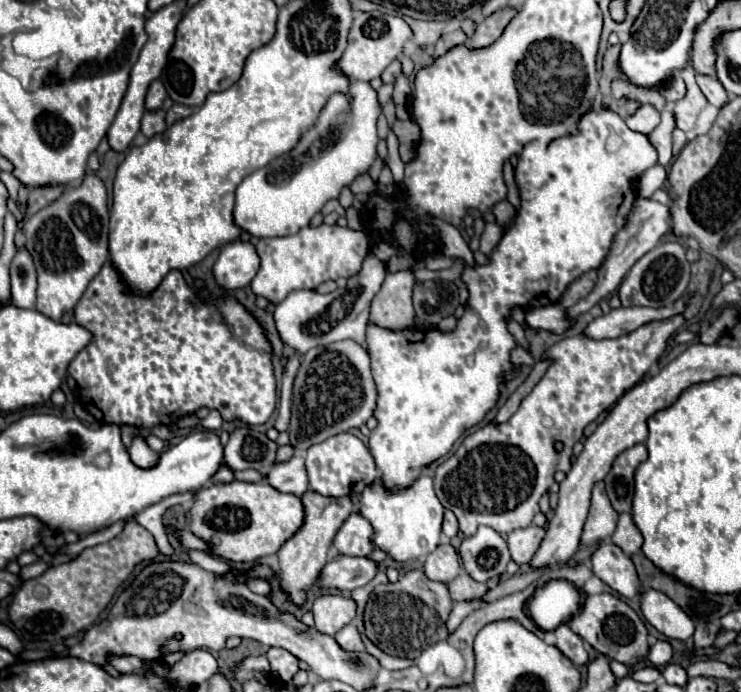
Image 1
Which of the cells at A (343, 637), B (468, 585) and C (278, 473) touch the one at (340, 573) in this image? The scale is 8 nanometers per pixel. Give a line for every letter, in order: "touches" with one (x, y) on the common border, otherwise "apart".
A: apart
B: apart
C: apart

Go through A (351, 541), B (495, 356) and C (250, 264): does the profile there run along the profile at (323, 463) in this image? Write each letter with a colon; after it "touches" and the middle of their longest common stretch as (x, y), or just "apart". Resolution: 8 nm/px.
A: apart
B: touches (374, 460)
C: apart

